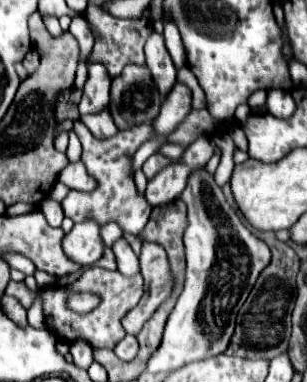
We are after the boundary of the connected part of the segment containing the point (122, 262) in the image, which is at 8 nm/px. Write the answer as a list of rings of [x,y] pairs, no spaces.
[[[125,239],[115,241],[115,245],[111,247],[115,257],[117,257],[117,271],[123,273],[125,277],[135,277],[141,269],[139,269],[139,259],[137,255],[131,251],[129,243],[125,243]]]

